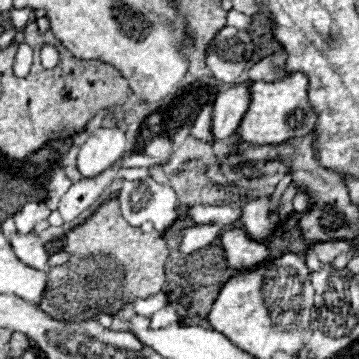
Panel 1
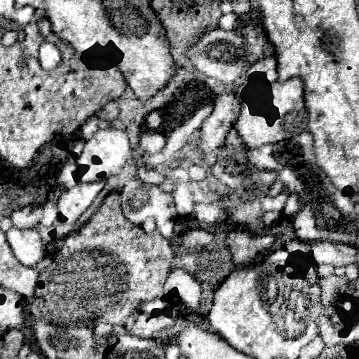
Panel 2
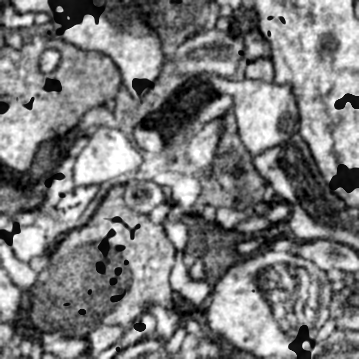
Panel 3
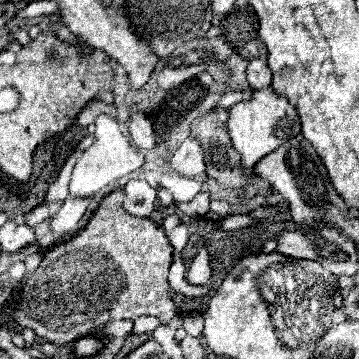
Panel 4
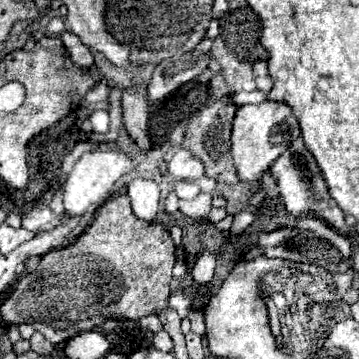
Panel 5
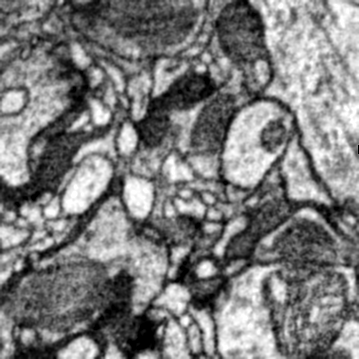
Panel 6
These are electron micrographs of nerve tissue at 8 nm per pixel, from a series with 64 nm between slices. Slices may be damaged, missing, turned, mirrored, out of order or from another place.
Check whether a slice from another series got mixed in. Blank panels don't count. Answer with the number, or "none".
none

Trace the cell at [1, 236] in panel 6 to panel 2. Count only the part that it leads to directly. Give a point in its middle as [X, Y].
[28, 249]

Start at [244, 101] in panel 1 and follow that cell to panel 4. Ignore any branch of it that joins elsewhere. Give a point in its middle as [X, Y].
[189, 160]

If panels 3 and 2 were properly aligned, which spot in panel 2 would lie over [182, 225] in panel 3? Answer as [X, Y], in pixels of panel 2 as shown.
[180, 226]

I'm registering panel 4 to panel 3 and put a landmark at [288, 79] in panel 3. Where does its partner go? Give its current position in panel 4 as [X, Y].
[290, 79]

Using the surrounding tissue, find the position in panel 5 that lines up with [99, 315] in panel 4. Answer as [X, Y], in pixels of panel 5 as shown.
[102, 314]

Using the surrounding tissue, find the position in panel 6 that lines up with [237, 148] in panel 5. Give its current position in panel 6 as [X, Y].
[233, 147]

